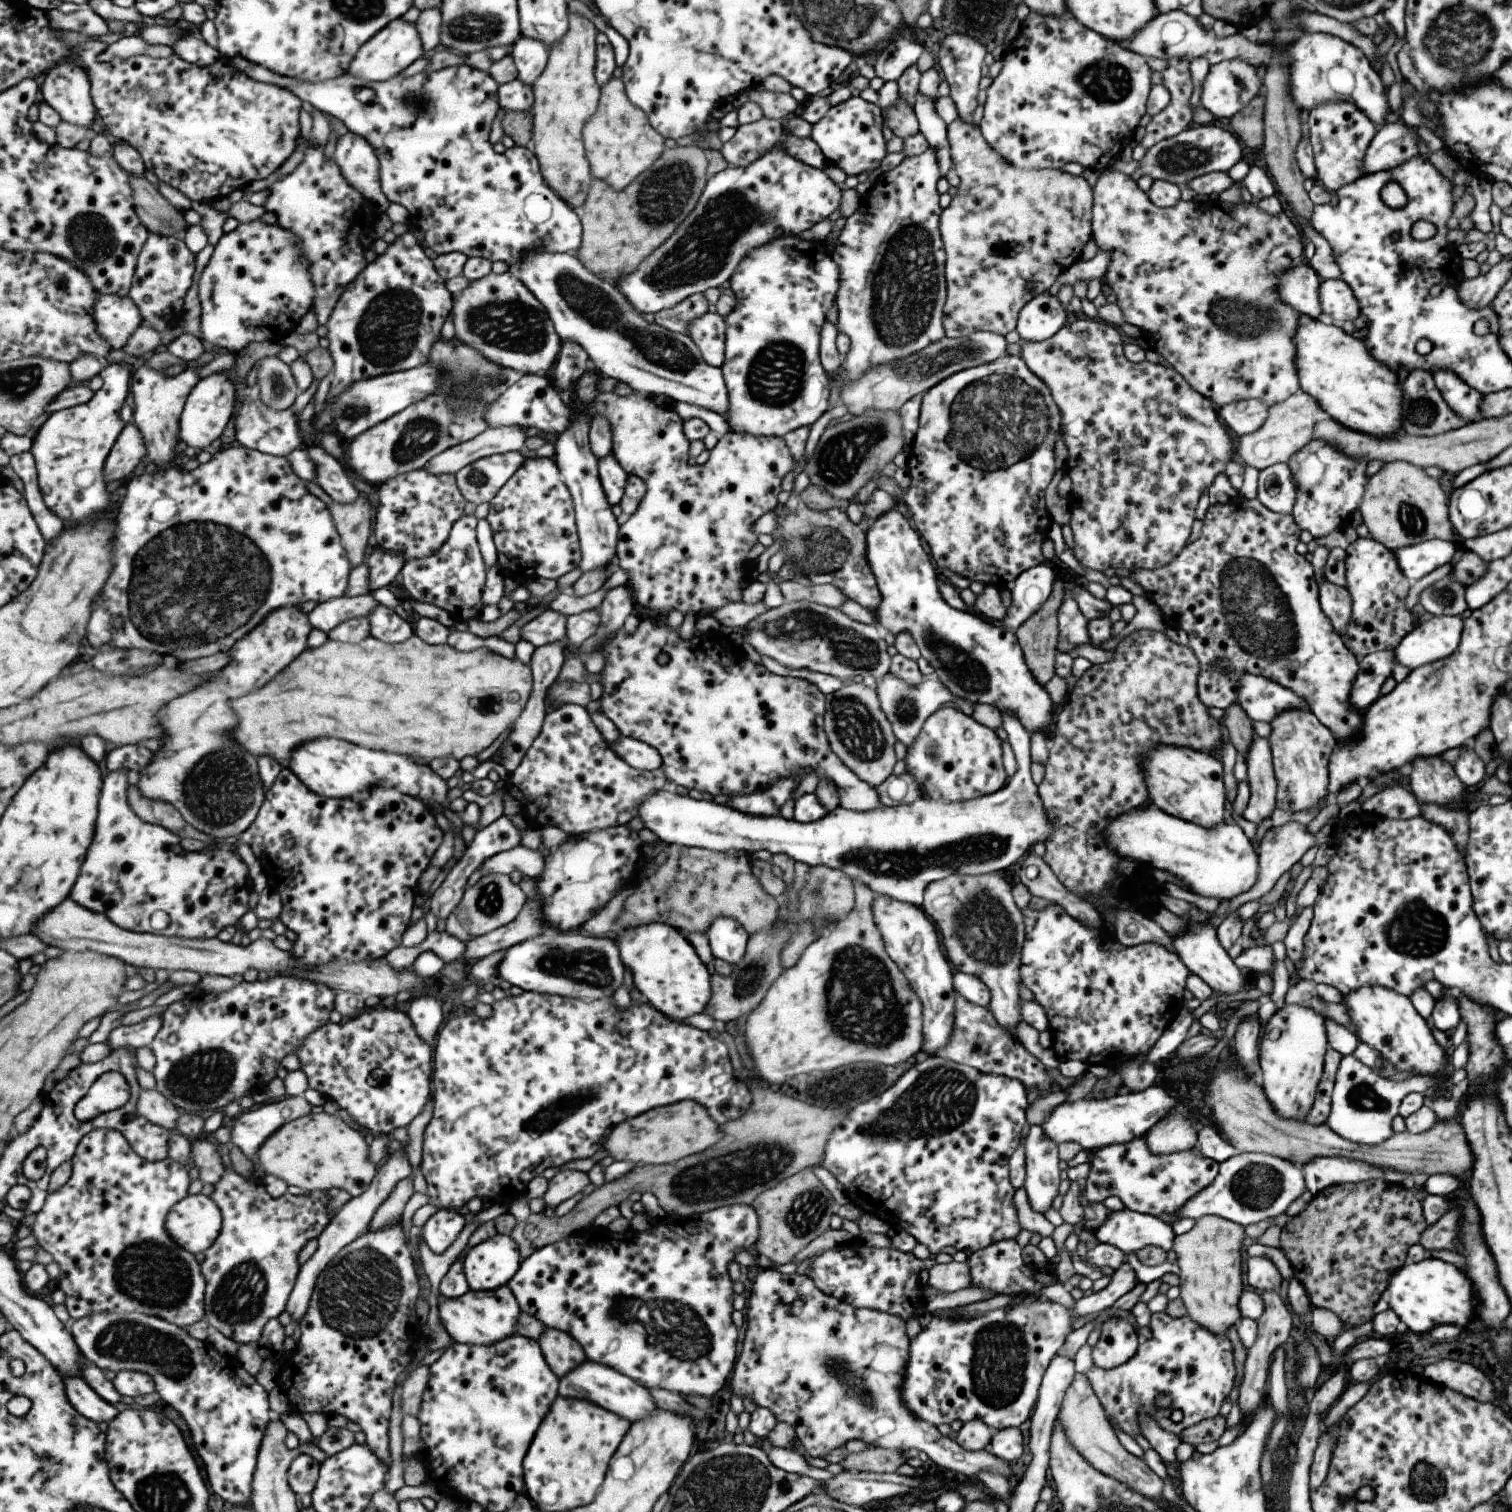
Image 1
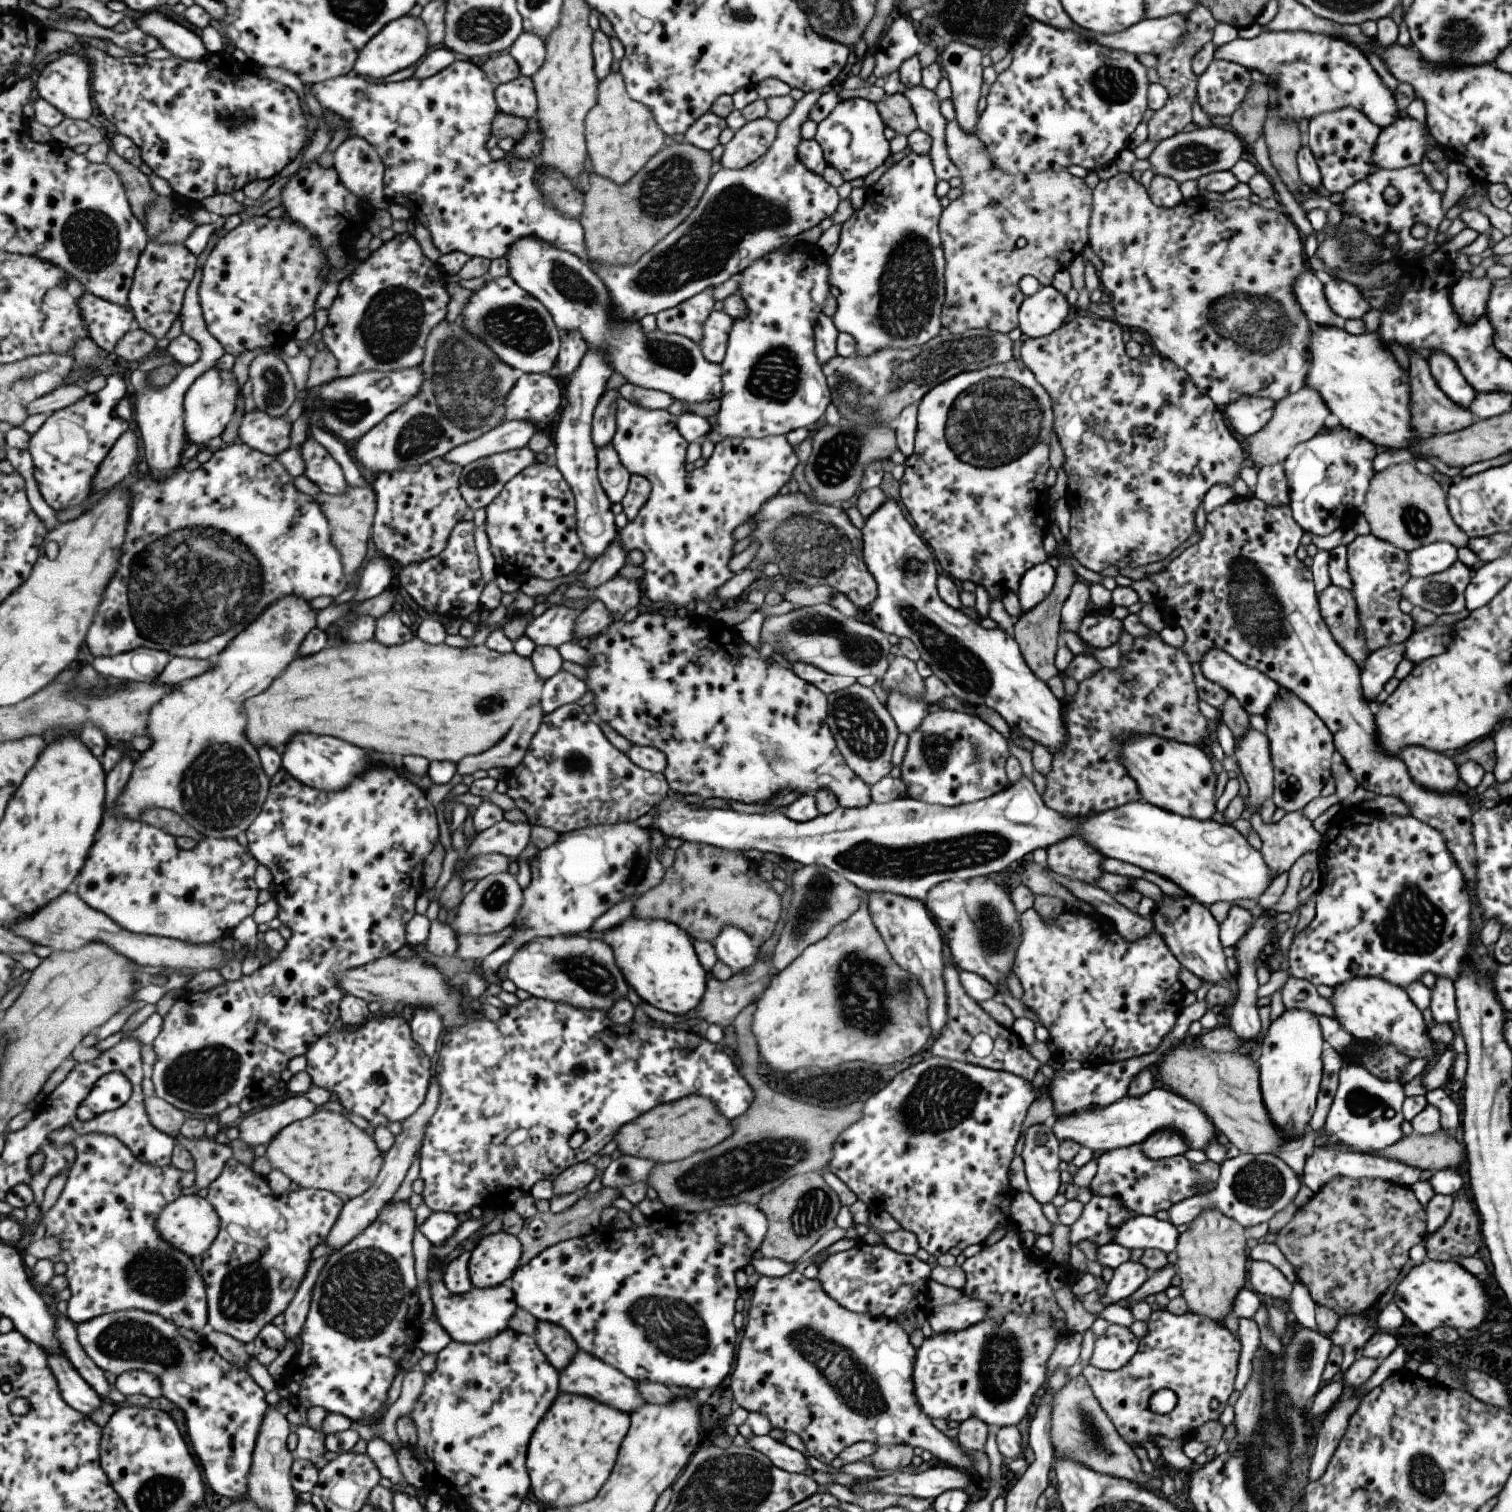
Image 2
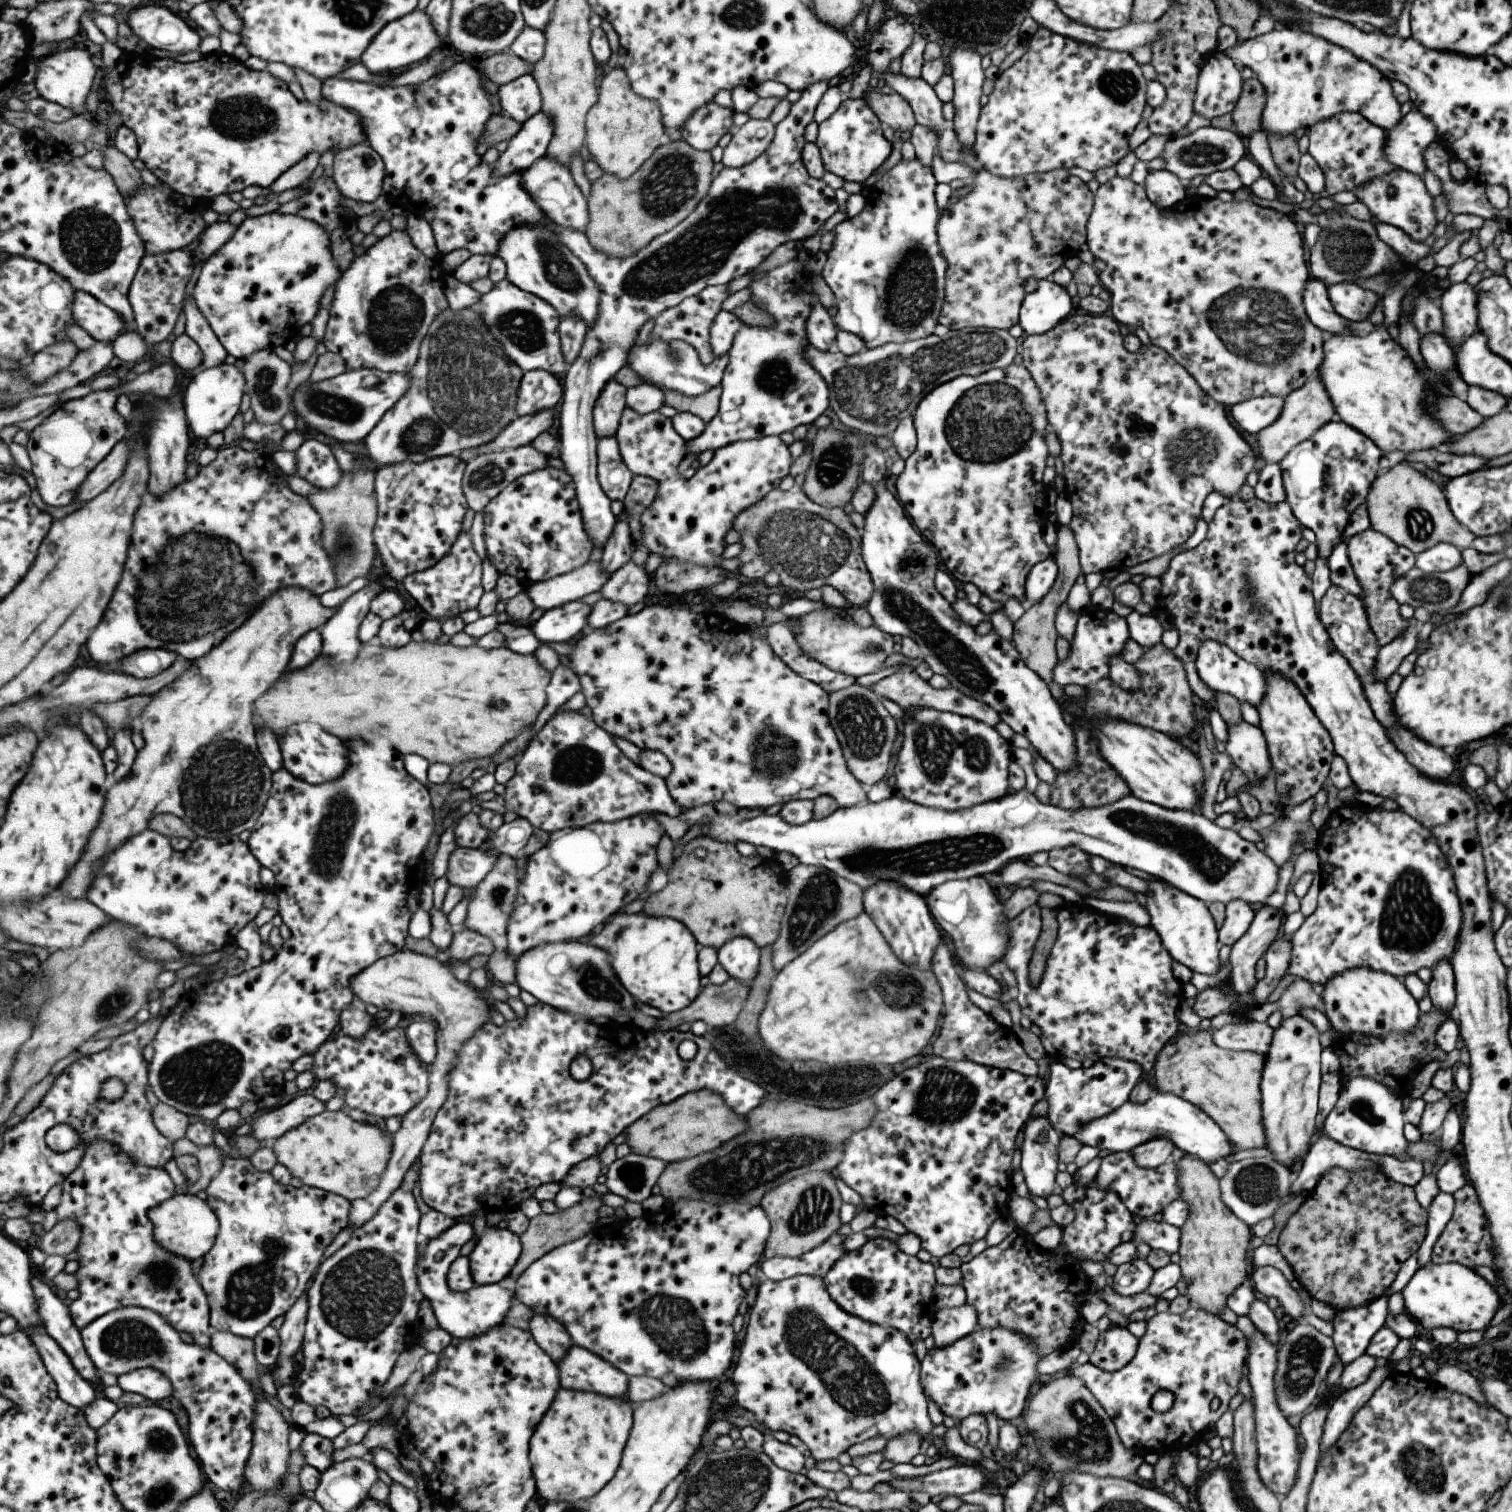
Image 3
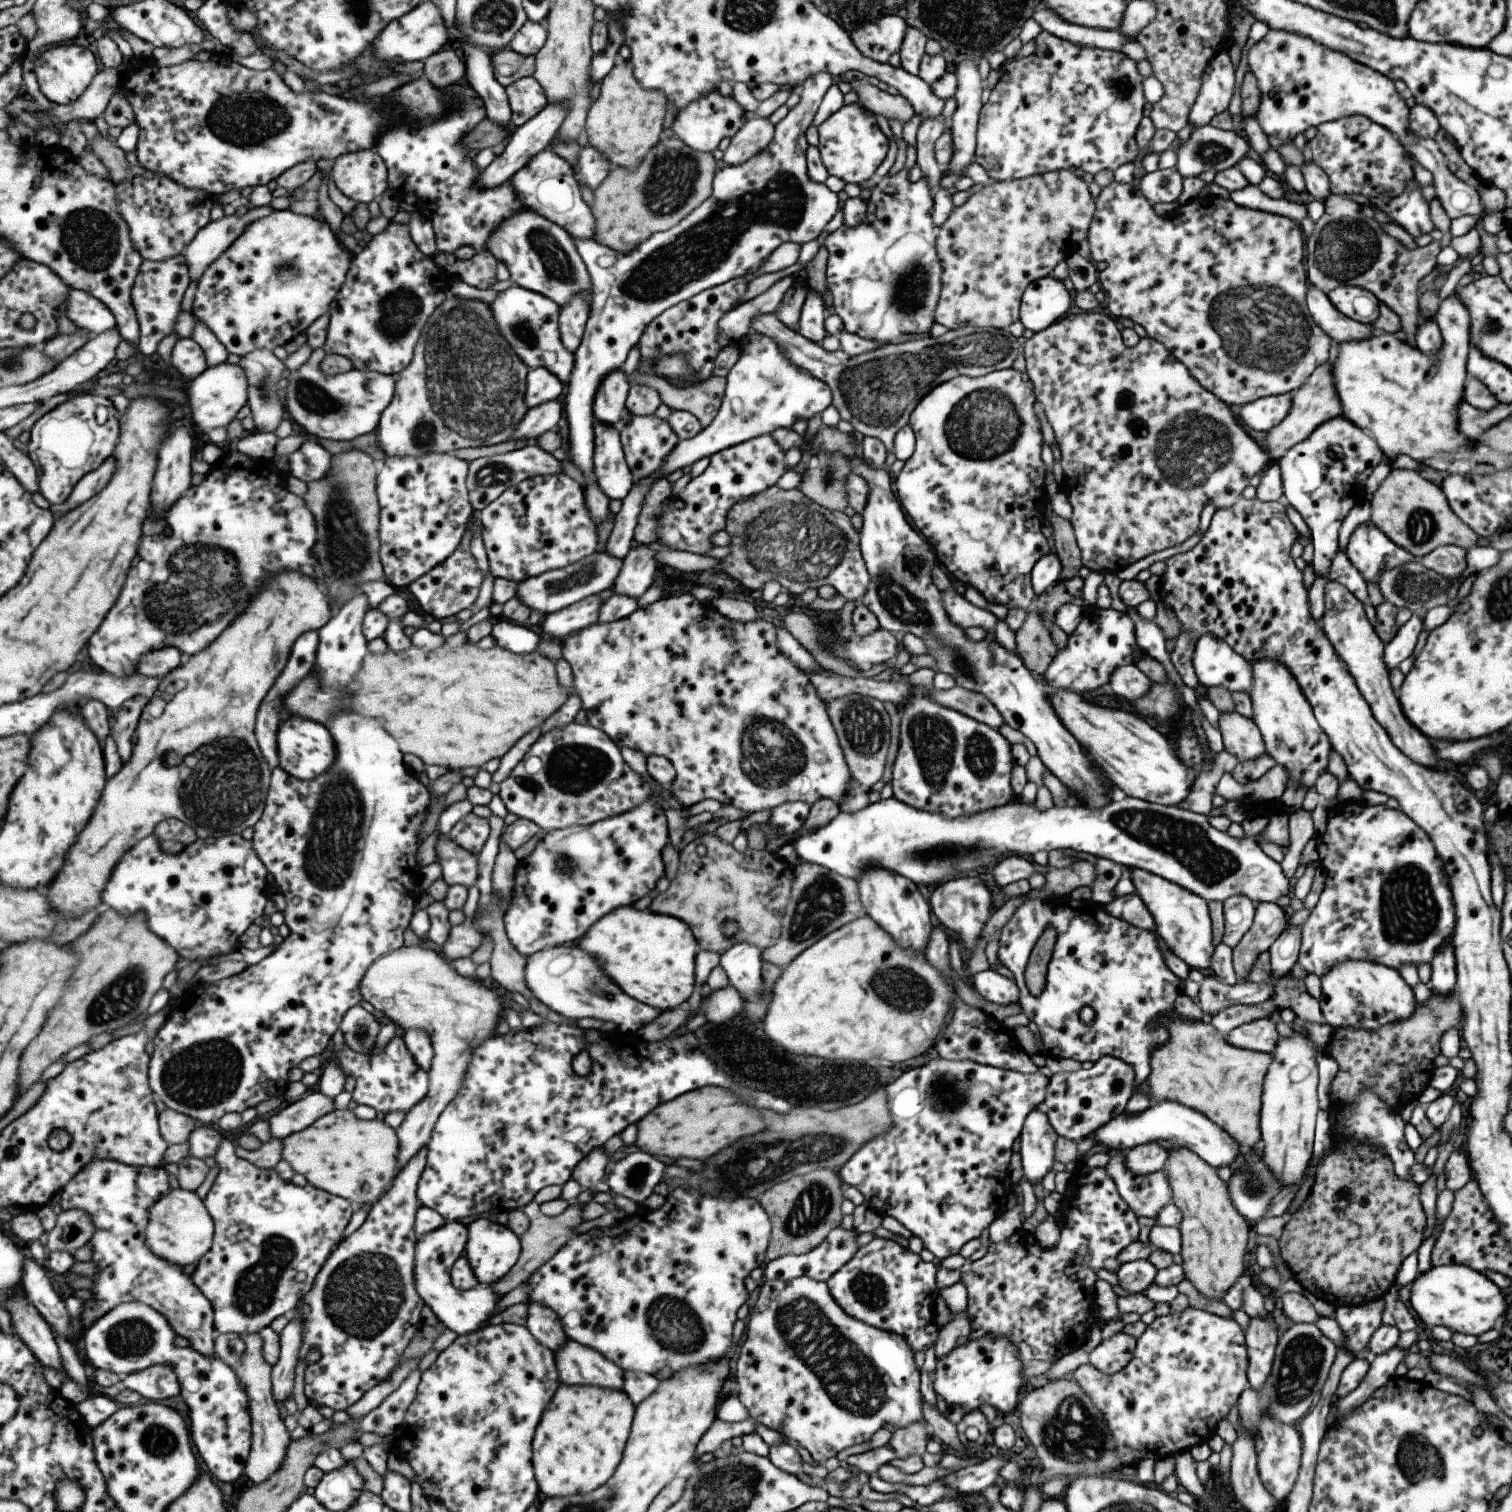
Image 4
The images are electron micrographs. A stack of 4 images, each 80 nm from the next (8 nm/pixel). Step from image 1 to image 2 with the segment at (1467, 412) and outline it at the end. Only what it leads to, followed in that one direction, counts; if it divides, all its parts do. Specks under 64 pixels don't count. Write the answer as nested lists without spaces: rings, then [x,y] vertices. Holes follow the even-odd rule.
[[[1433,349],[1426,361],[1439,390],[1456,405],[1468,409],[1475,391],[1465,382],[1453,359],[1442,353],[1441,349]]]

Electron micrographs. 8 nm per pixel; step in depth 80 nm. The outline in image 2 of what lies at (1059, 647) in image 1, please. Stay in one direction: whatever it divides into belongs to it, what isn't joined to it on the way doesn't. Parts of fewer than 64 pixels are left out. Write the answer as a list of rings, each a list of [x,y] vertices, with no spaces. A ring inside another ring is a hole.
[[[1075,581],[1060,608],[1060,624],[1066,631],[1076,633],[1079,623],[1084,617],[1088,598],[1088,586]]]

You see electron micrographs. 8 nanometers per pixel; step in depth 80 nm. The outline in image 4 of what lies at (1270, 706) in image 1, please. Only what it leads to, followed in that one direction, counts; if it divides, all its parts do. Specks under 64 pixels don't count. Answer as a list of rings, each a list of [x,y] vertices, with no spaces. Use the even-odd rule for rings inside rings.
[[[1201,634],[1193,647],[1190,663],[1199,684],[1205,687],[1223,687],[1229,692],[1250,691],[1251,665],[1224,640],[1212,634]]]

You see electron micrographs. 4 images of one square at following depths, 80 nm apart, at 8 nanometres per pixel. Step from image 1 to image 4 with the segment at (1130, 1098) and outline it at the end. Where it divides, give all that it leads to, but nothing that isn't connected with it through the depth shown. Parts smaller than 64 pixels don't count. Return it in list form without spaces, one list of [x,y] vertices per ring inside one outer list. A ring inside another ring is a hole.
[[[1161,1101],[1150,1105],[1143,1112],[1136,1115],[1123,1114],[1107,1121],[1099,1127],[1093,1135],[1099,1143],[1107,1146],[1121,1146],[1129,1150],[1135,1145],[1144,1145],[1156,1140],[1169,1140],[1172,1144],[1181,1145],[1193,1151],[1202,1161],[1214,1169],[1229,1166],[1239,1153],[1243,1153],[1238,1142],[1231,1138],[1217,1124],[1212,1123],[1202,1114],[1171,1101]]]

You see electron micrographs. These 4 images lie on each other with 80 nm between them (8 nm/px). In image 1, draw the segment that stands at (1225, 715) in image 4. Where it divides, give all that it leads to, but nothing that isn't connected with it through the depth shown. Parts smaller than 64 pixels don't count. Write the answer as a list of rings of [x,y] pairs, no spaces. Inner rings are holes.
[[[1254,736],[1244,754],[1249,798],[1240,816],[1258,824],[1274,809],[1276,780],[1274,777],[1270,748],[1265,737]]]

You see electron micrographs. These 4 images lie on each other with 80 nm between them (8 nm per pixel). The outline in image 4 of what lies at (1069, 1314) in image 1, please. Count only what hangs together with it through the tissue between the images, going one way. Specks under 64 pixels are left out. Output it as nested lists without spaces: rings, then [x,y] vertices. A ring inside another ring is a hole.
[[[1147,1259],[1121,1263],[1115,1272],[1118,1286],[1130,1293],[1141,1293],[1154,1282],[1157,1269]],[[985,1335],[971,1339],[948,1352],[945,1358],[936,1360],[934,1394],[939,1395],[947,1406],[960,1406],[964,1414],[978,1409],[982,1402],[987,1402],[1000,1412],[1008,1412],[1016,1408],[1021,1394],[1029,1386],[1029,1381],[1020,1375],[1021,1365],[1018,1352],[1008,1338]]]

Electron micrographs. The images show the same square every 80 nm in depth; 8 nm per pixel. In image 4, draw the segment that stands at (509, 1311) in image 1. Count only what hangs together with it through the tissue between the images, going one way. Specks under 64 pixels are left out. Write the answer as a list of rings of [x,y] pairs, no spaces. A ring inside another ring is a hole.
[[[453,1221],[419,1237],[415,1263],[415,1286],[419,1296],[433,1310],[440,1322],[458,1335],[473,1333],[489,1322],[495,1322],[498,1302],[501,1301],[493,1285],[464,1291],[459,1290],[452,1282],[452,1270],[458,1258],[461,1257],[461,1250],[467,1244],[467,1234],[469,1234],[467,1225],[462,1224],[462,1221]]]

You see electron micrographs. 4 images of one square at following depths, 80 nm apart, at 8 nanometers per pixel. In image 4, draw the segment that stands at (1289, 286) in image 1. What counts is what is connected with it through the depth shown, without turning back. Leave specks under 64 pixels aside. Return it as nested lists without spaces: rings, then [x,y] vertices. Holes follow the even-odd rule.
[[[1309,285],[1305,298],[1310,317],[1338,345],[1351,341],[1364,341],[1375,335],[1376,331],[1372,324],[1360,323],[1341,314],[1331,304],[1330,298],[1318,288]]]

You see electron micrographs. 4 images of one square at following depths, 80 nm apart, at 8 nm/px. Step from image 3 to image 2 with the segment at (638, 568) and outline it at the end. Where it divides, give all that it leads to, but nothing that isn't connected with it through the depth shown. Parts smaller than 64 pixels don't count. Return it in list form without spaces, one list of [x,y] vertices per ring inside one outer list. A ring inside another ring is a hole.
[[[615,575],[609,582],[597,588],[569,584],[563,595],[567,599],[599,598],[614,614],[614,620],[618,621],[629,608],[637,606],[639,598],[642,597],[642,590],[639,579],[625,579]]]

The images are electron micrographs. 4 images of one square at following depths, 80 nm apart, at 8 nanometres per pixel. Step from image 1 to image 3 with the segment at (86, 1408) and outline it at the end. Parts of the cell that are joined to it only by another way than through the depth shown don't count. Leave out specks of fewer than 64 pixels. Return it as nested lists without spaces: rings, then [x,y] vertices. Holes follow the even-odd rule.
[[[45,1325],[28,1330],[28,1335],[36,1344],[46,1369],[58,1383],[58,1393],[68,1403],[83,1409],[97,1398],[97,1390],[93,1383],[85,1380],[73,1366],[69,1355],[53,1338]]]

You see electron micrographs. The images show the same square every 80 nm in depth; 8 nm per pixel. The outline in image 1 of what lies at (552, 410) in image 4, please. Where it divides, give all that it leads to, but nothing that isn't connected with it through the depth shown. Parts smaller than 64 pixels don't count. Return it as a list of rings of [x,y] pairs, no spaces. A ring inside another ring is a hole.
[[[491,427],[482,435],[454,446],[442,452],[438,457],[432,458],[426,468],[430,470],[431,474],[457,474],[468,464],[477,462],[483,457],[520,451],[526,445],[527,439],[527,433],[521,427]]]

